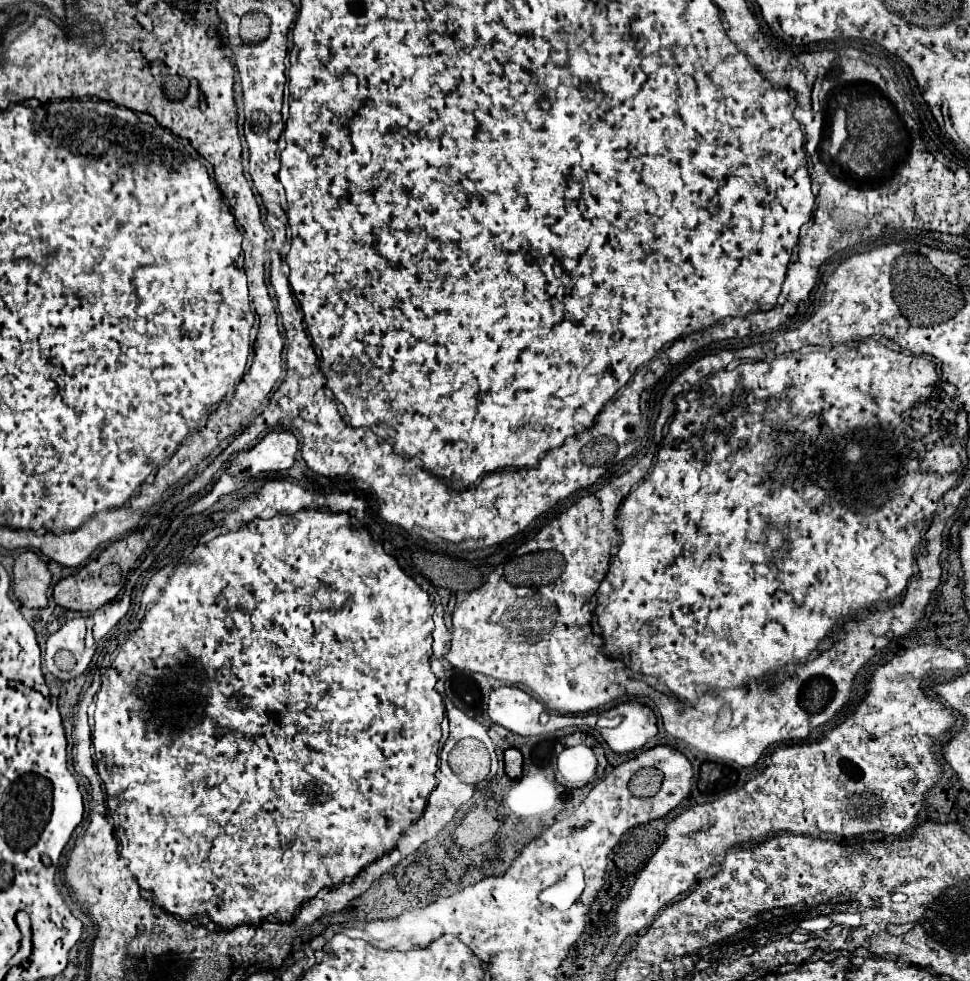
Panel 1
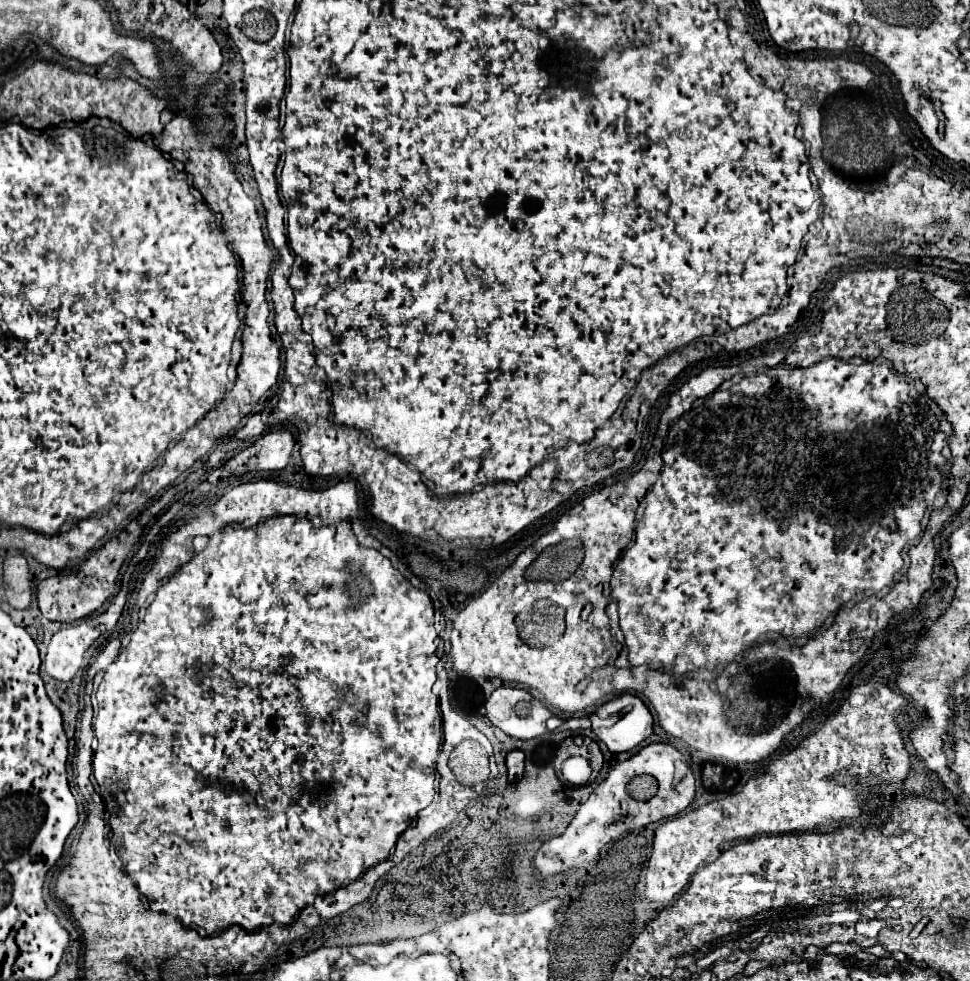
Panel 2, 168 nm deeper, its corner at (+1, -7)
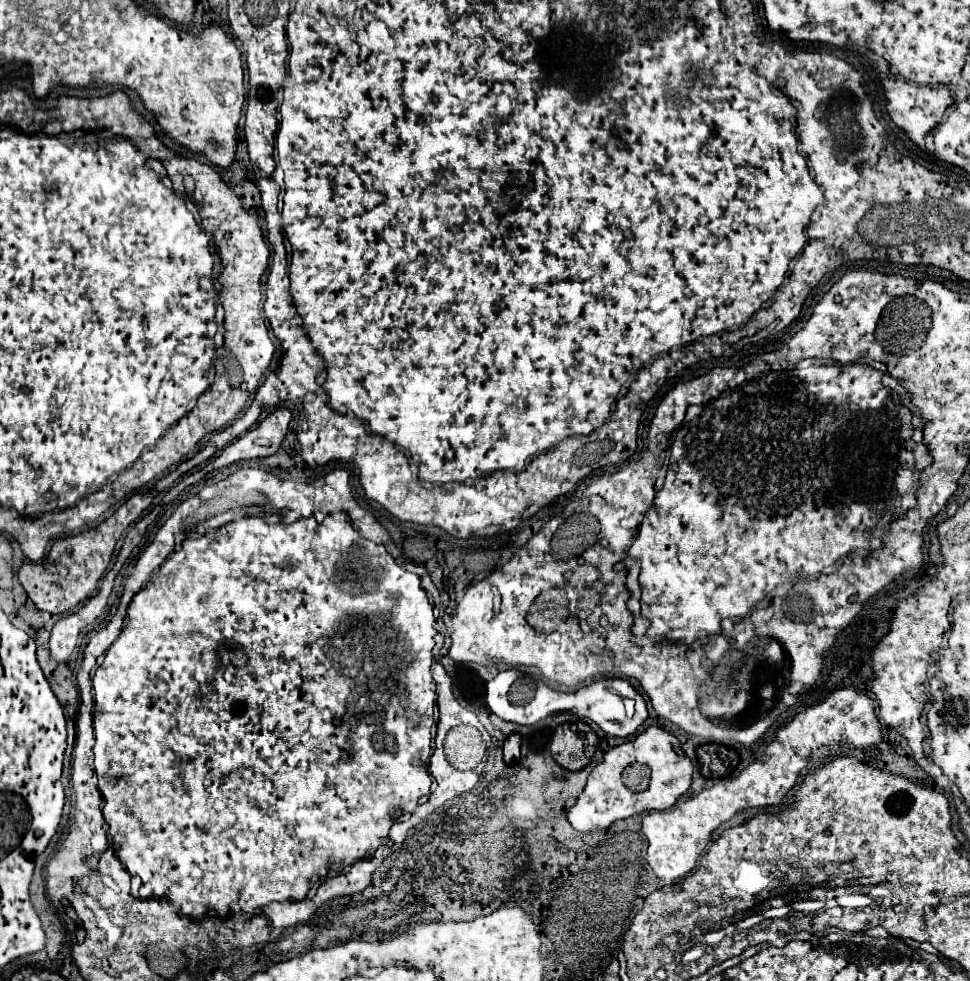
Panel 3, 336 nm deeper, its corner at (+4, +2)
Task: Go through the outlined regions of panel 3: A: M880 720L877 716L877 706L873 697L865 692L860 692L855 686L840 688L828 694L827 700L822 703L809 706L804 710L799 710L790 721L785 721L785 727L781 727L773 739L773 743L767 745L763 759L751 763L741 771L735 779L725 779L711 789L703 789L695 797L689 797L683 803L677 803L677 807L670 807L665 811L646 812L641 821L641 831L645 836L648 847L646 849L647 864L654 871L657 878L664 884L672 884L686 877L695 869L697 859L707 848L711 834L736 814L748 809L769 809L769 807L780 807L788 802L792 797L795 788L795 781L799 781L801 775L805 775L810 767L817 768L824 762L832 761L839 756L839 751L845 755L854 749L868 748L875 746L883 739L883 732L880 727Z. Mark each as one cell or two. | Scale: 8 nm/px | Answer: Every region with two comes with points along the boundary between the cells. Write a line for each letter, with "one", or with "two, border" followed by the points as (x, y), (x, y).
A: one

